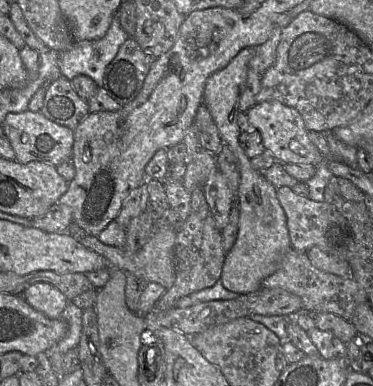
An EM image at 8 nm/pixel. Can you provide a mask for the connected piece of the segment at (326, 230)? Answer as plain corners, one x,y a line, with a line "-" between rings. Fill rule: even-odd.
286,186
279,187
276,191
286,214
291,246
295,251
307,253
311,247
317,246
330,255
350,260
355,251
355,235
349,221
335,206
298,195

